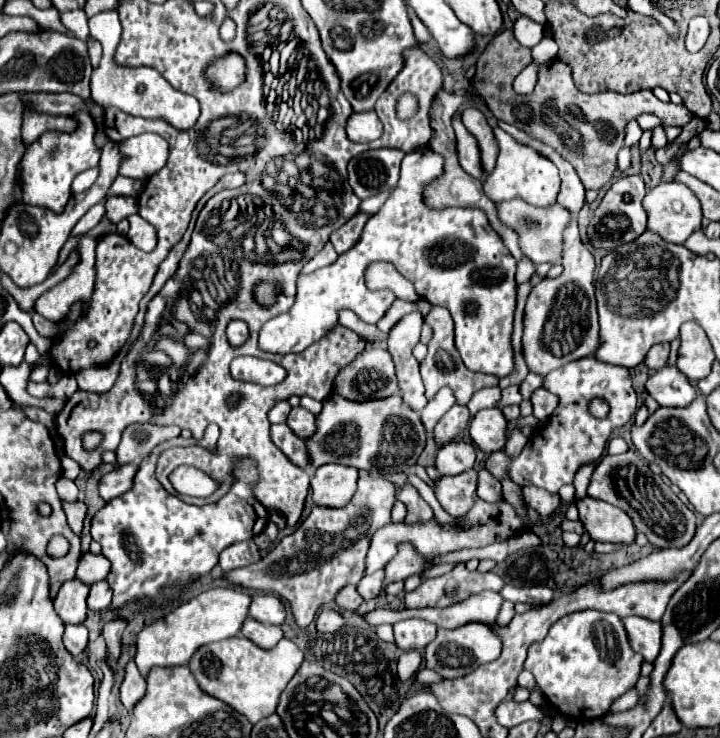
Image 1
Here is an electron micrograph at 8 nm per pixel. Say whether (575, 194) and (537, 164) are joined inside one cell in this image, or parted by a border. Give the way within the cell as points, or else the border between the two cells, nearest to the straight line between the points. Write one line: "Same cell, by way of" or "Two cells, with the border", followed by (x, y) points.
Two cells, with the border (523, 145), (532, 147), (556, 165), (560, 180), (562, 181), (556, 202)

